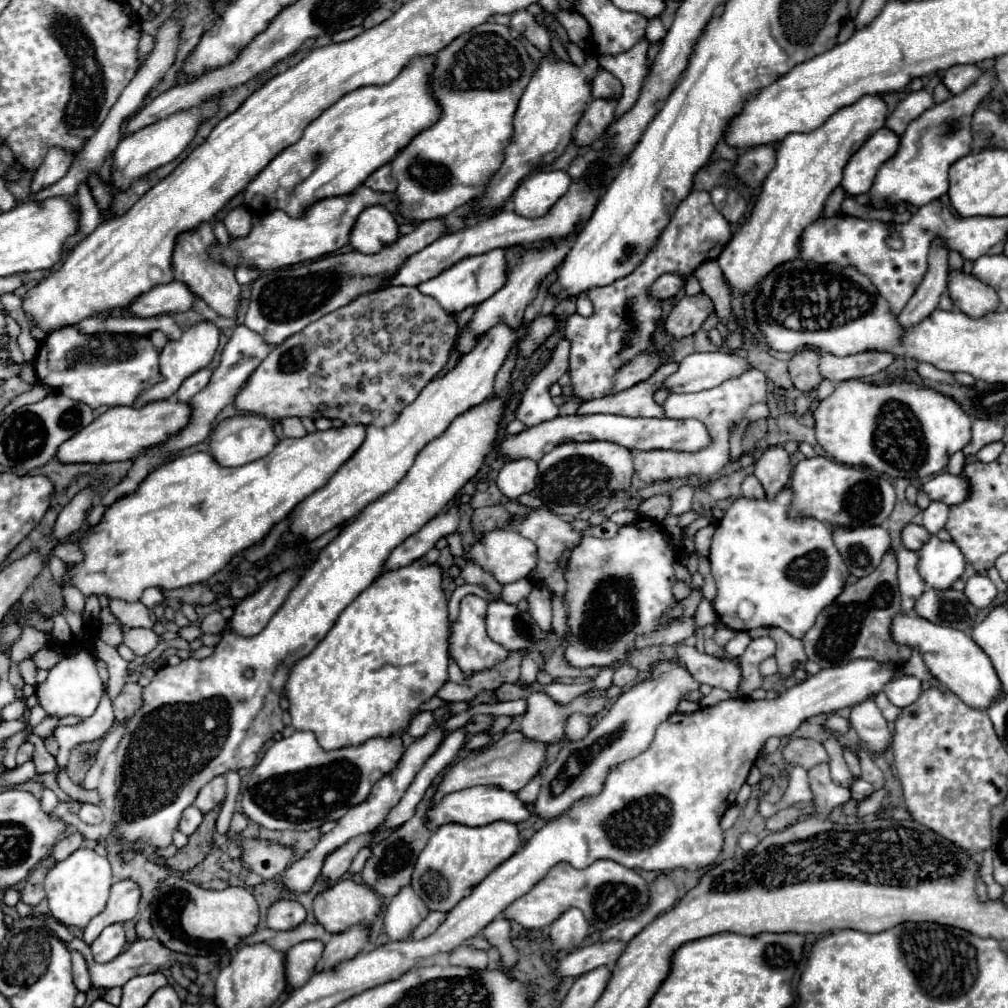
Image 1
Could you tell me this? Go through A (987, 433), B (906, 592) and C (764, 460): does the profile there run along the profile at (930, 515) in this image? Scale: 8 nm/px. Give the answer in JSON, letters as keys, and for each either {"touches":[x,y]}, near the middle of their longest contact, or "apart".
{"A":"apart","B":"apart","C":"apart"}

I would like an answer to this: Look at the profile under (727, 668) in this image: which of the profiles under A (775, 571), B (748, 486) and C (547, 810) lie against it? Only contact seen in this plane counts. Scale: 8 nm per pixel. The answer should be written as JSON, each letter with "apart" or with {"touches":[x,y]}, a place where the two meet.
{"A":"apart","B":"apart","C":{"touches":[688,671]}}

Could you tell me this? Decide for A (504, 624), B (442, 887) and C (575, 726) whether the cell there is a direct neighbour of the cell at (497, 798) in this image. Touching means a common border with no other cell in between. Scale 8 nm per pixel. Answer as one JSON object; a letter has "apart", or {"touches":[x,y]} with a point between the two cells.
{"A":"apart","B":{"touches":[476,826]},"C":"apart"}

